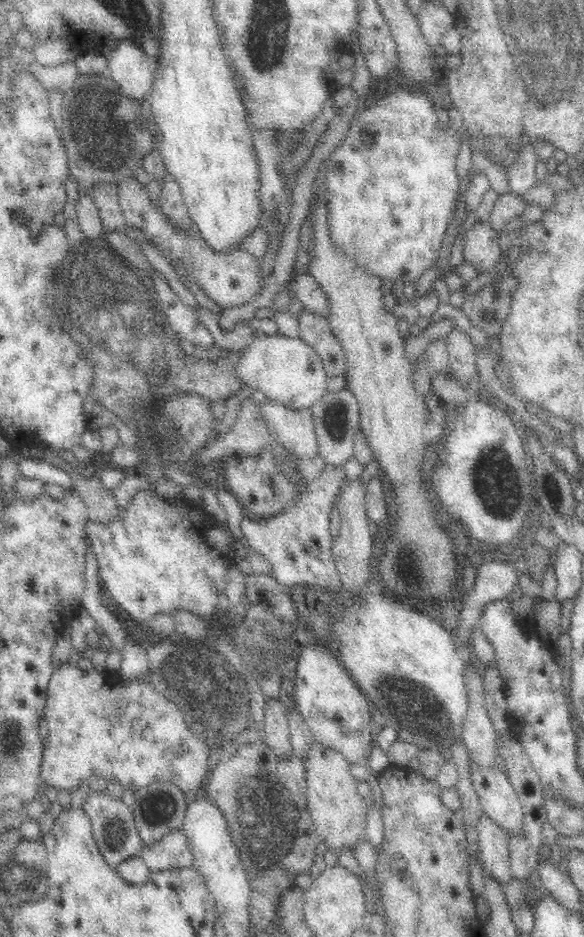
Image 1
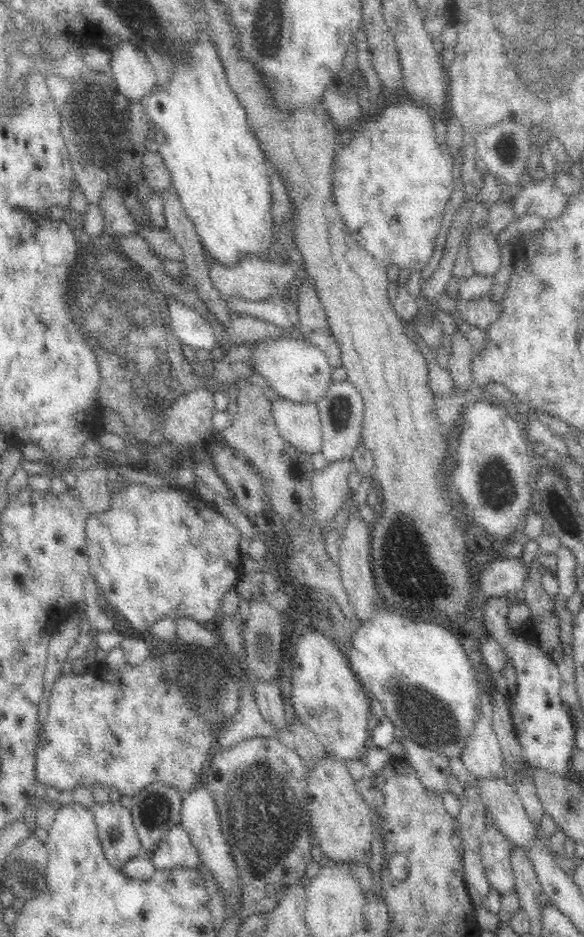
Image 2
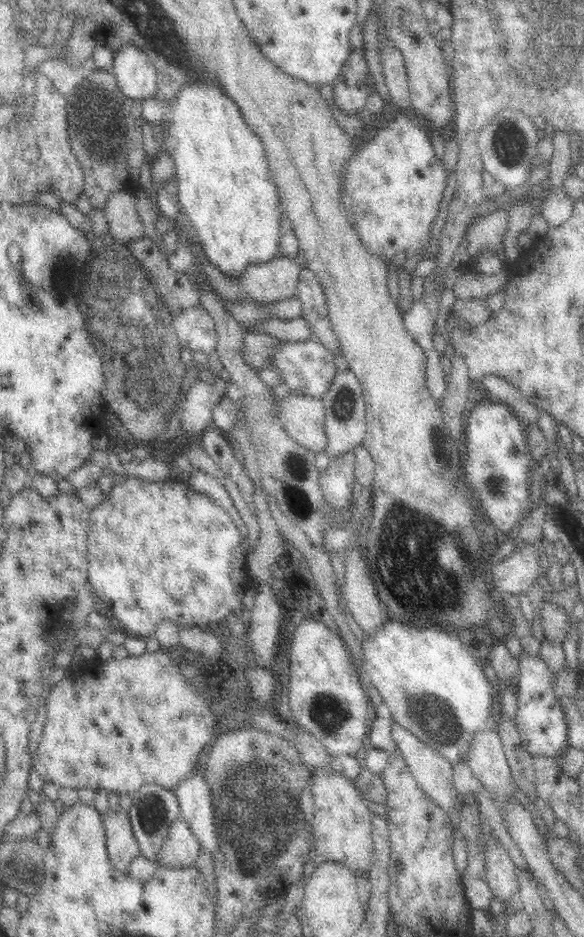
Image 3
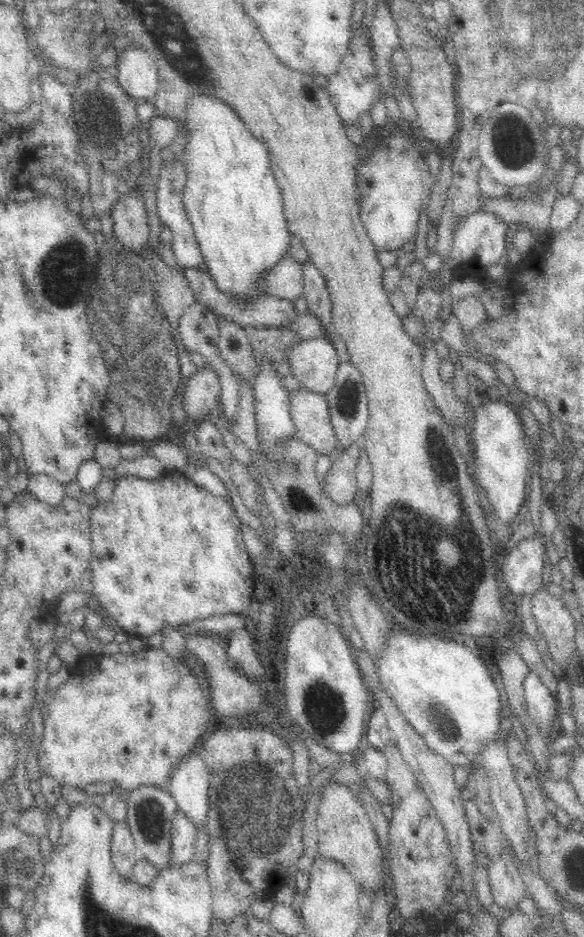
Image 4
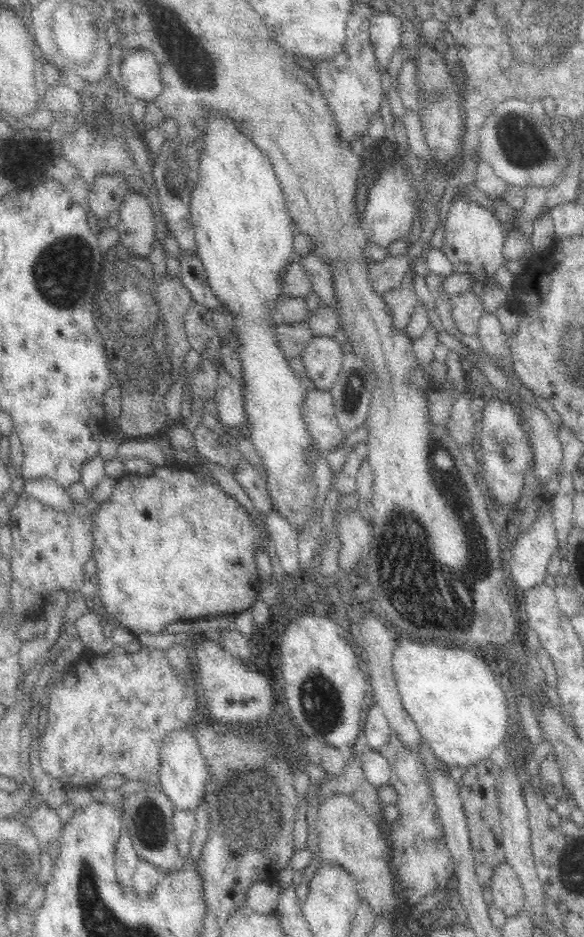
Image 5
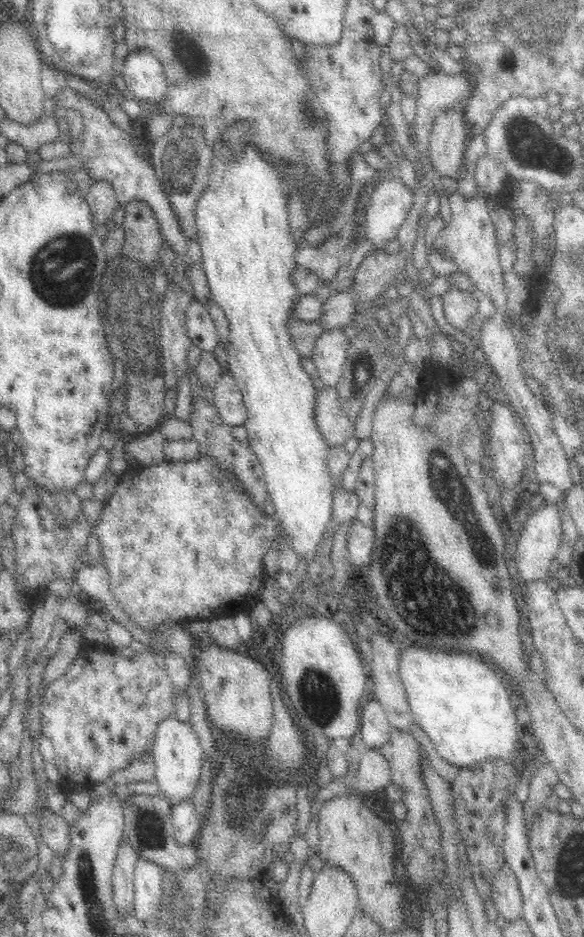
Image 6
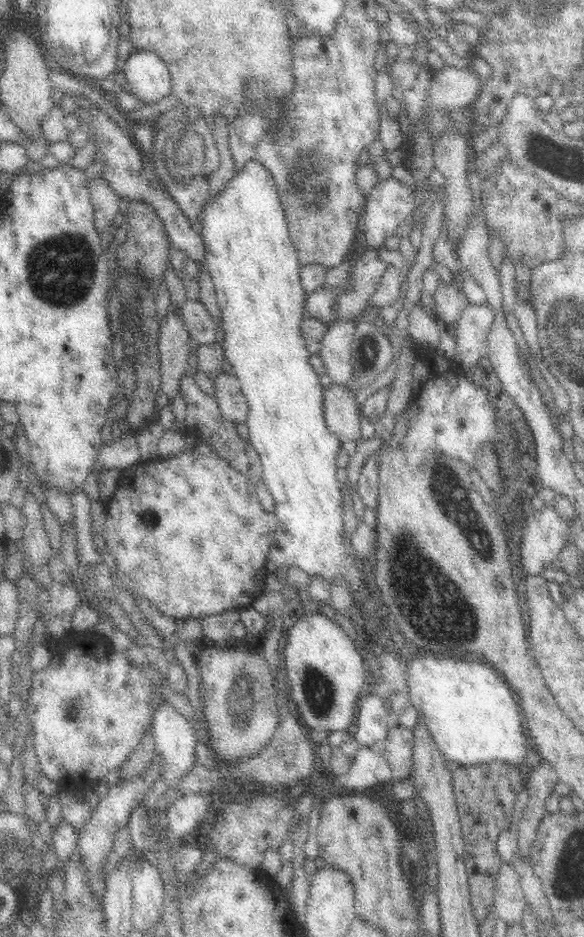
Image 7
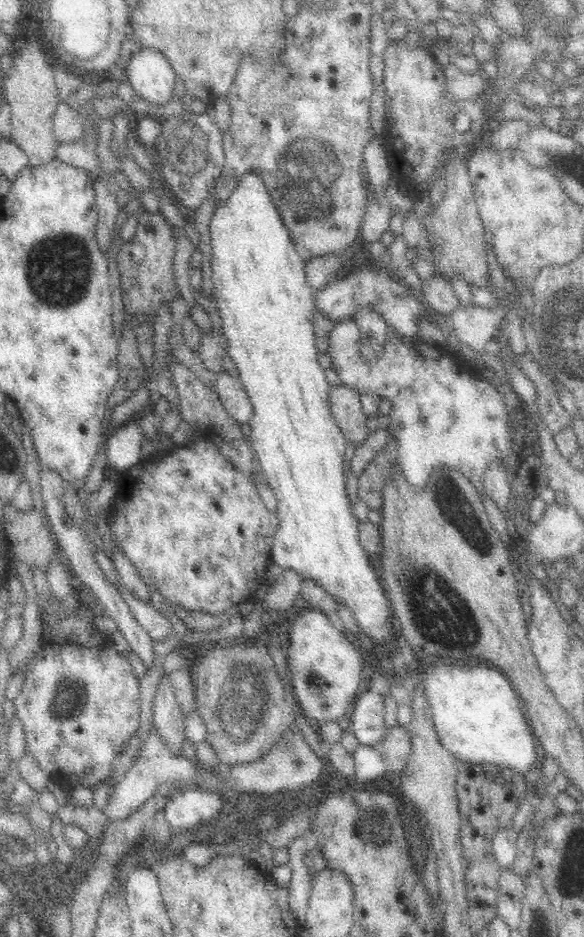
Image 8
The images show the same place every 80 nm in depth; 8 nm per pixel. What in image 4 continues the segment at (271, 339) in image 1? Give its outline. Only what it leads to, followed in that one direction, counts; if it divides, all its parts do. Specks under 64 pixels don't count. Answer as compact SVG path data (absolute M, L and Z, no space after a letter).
M320 337L300 341L284 351L289 374L299 383L299 390L324 395L338 374L335 346L328 338Z

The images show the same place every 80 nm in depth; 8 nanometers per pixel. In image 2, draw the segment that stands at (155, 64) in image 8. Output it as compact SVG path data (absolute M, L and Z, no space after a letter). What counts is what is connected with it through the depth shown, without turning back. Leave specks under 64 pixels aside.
M122 42L111 51L109 75L115 93L130 101L144 101L157 91L155 71L147 57L130 42Z

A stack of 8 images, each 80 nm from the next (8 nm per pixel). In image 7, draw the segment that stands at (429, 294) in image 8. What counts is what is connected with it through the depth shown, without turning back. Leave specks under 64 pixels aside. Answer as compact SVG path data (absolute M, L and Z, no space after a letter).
M443 283L433 294L433 298L436 300L439 321L451 330L470 304L464 291L455 285L448 286Z

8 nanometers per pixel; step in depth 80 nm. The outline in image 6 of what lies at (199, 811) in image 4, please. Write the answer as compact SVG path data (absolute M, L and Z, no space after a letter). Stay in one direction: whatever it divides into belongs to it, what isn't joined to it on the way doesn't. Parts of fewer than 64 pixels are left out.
M166 719L158 725L153 746L154 779L159 783L161 794L171 805L178 806L181 802L192 801L200 774L202 774L204 756L200 741L189 723L184 723L179 719Z

